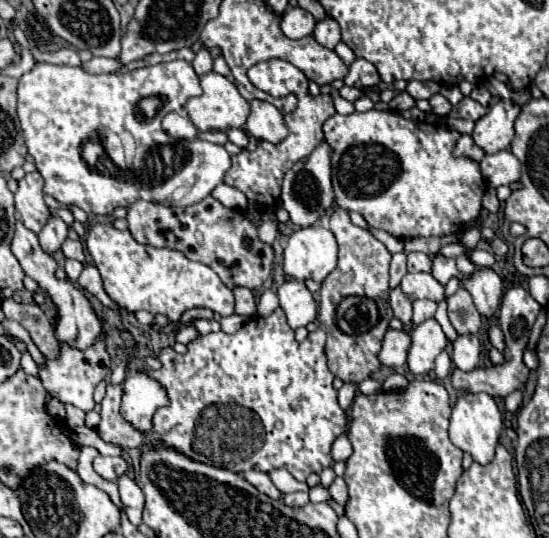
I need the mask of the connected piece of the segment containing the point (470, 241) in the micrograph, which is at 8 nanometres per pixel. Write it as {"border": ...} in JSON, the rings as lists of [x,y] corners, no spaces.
{"border":[[[476,226],[466,229],[459,242],[462,243],[468,251],[473,250],[476,248],[478,242],[481,239],[481,233]]]}

